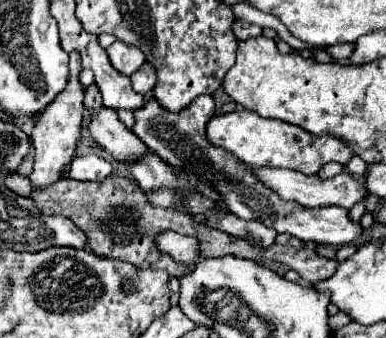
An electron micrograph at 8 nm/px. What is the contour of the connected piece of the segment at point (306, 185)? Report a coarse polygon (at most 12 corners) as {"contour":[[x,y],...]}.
{"contour":[[254,168],[284,200],[350,210],[368,194],[342,172],[322,180],[294,170]]}

